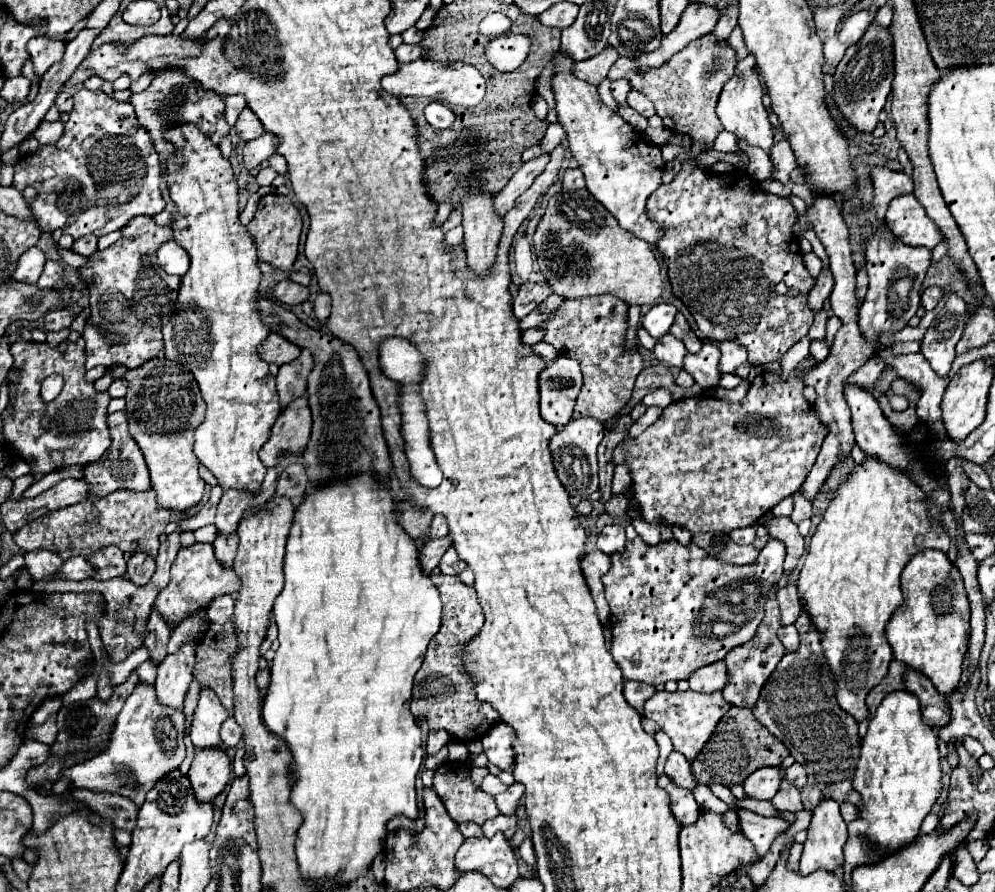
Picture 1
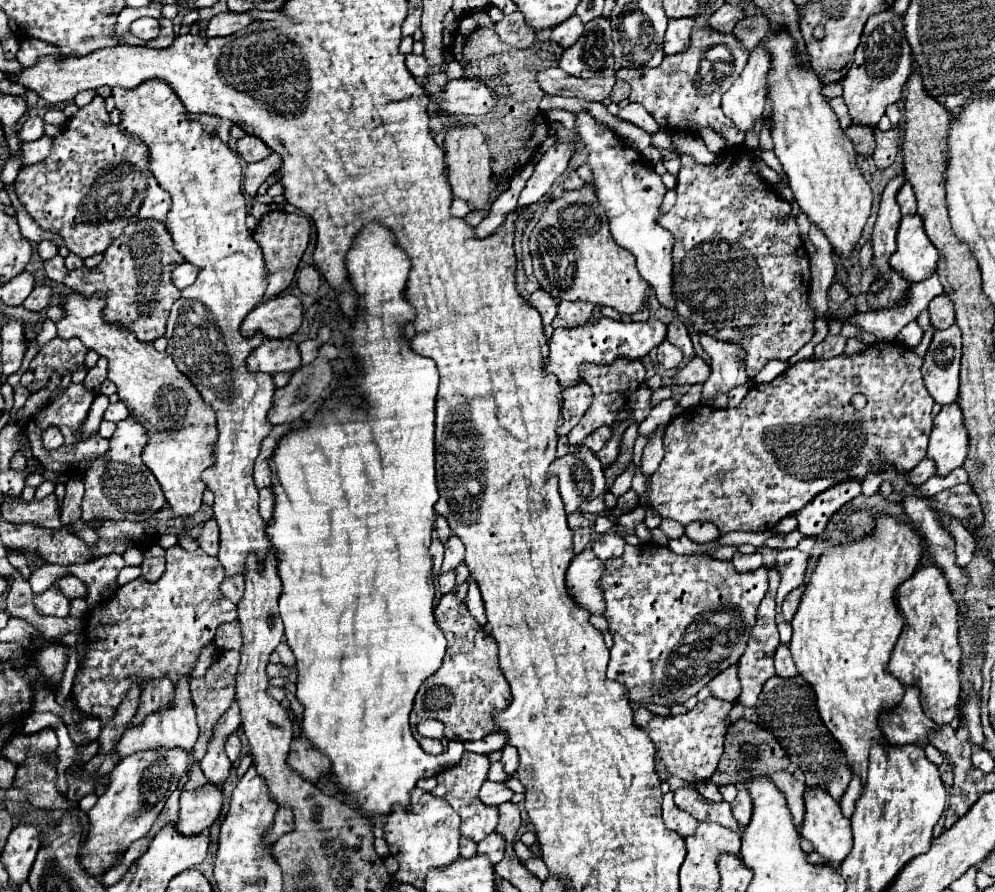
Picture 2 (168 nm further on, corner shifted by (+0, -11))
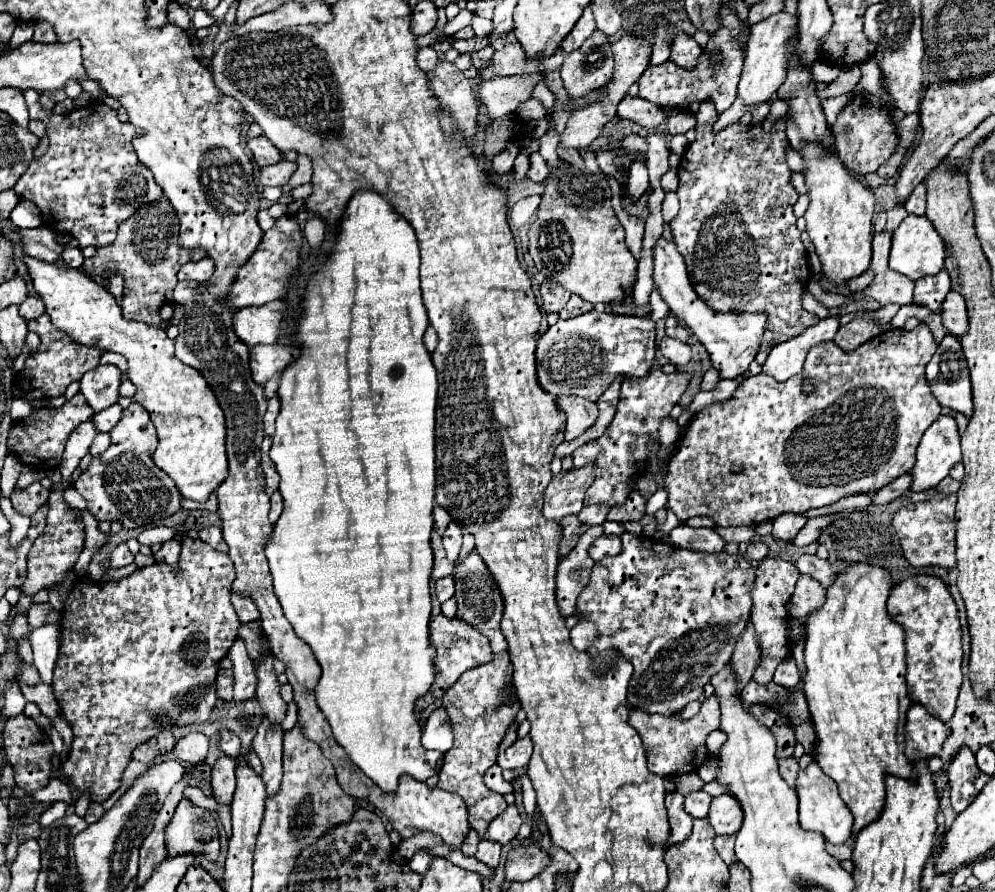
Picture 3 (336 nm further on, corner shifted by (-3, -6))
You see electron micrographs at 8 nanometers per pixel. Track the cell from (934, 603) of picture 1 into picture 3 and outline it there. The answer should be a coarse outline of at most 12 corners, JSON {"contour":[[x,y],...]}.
{"contour":[[937,577],[891,589],[909,699],[947,723],[963,681],[959,613]]}

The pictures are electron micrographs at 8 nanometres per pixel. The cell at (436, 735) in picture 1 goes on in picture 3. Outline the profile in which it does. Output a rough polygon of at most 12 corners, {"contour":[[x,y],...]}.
{"contour":[[445,707],[429,715],[421,743],[447,753],[453,729]]}

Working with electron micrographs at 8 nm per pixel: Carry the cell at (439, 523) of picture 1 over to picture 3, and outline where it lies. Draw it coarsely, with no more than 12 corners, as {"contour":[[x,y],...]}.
{"contour":[[441,505],[433,509],[435,531],[443,535],[451,517]]}

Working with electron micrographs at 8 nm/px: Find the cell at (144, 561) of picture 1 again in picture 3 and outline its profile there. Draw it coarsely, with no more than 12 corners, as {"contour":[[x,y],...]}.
{"contour":[[171,539],[155,553],[159,563],[177,571],[181,541]]}

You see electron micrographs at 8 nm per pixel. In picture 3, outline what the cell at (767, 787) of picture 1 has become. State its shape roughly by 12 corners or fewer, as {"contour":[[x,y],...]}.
{"contour":[[729,793],[711,801],[707,821],[717,835],[737,833],[741,807]]}

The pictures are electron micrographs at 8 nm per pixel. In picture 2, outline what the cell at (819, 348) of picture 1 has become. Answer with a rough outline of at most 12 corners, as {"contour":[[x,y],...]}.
{"contour":[[826,336],[814,350],[816,360],[842,354],[844,336]]}

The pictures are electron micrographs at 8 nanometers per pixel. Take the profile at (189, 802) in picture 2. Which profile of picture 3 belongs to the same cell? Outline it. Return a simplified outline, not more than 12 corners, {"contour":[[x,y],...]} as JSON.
{"contour":[[181,801],[165,829],[171,857],[219,857],[215,817]]}

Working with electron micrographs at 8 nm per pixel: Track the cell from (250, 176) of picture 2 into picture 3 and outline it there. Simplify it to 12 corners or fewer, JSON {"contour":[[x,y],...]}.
{"contour":[[281,163],[261,169],[261,185],[285,185],[297,163]]}

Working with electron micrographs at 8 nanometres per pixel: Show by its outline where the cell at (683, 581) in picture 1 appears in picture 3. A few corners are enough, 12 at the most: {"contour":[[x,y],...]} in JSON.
{"contour":[[623,533],[575,613],[629,705],[675,715],[729,663],[755,567]]}

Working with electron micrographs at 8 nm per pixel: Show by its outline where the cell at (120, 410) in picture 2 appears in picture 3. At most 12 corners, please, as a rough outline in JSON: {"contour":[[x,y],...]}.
{"contour":[[121,407],[99,411],[93,415],[97,431],[111,431],[121,419]]}

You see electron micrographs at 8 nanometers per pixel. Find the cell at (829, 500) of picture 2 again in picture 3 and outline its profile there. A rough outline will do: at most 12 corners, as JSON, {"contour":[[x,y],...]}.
{"contour":[[829,517],[809,519],[791,541],[805,547],[829,525]]}

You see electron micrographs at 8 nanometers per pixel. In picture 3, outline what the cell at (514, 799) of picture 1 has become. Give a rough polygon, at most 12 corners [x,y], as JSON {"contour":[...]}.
{"contour":[[509,805],[483,835],[507,845],[521,827],[515,805]]}

